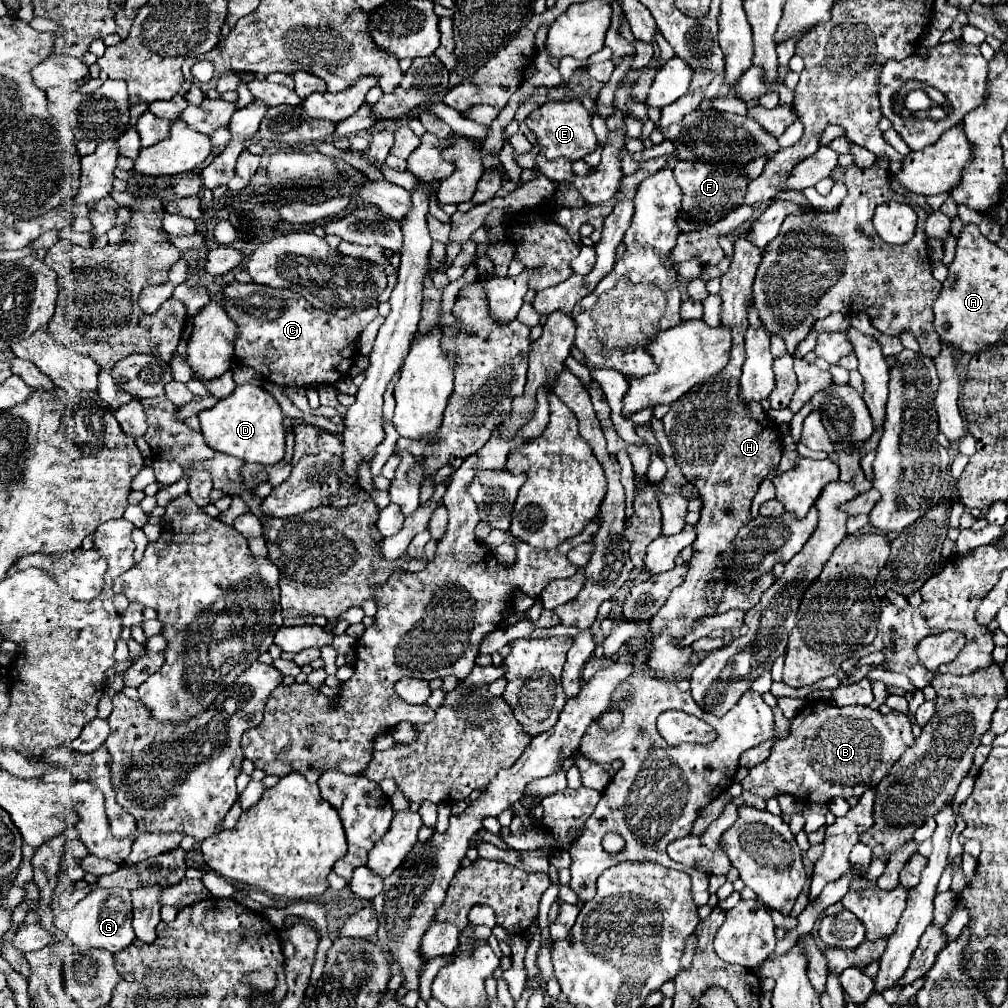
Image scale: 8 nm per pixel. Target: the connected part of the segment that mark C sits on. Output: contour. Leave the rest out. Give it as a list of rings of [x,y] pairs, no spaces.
[[[232,282],[224,286],[222,306],[238,324],[238,340],[234,340],[236,358],[280,386],[336,384],[354,364],[358,334],[378,316],[377,308],[367,307],[340,320],[334,314],[312,310],[308,300],[290,290],[256,282]]]

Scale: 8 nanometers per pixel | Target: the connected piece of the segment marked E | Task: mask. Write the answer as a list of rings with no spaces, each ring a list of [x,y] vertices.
[[[564,100],[564,102],[546,102],[538,110],[534,110],[526,118],[526,126],[538,136],[538,146],[540,154],[546,160],[554,158],[566,158],[570,162],[582,160],[586,154],[594,152],[598,146],[596,134],[590,126],[592,122],[592,112],[588,112],[580,100]]]

